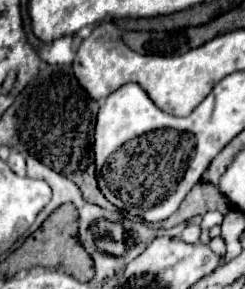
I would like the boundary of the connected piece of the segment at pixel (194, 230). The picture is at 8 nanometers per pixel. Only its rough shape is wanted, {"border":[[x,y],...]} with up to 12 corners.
{"border":[[188,224],[180,238],[188,244],[200,242],[200,226]]}

